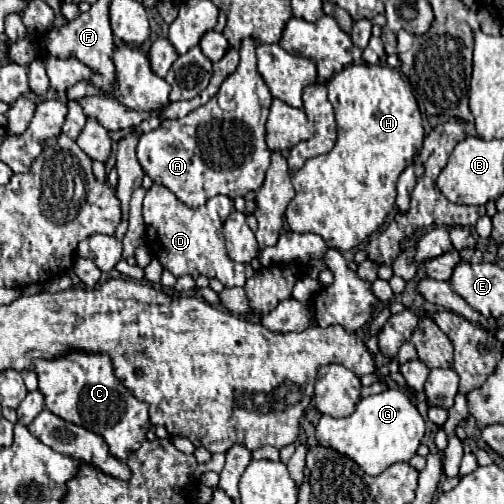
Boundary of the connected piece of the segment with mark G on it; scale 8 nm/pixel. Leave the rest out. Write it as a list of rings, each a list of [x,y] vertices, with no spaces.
[[[386,388],[380,394],[362,398],[350,416],[322,416],[316,426],[316,436],[322,446],[330,444],[334,450],[360,464],[360,468],[370,476],[382,474],[396,462],[408,462],[416,454],[424,432],[426,422],[412,402],[410,394],[402,388]]]

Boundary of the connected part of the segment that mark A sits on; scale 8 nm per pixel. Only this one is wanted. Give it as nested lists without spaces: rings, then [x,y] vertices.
[[[246,38],[240,46],[240,64],[218,94],[184,118],[164,120],[158,130],[140,136],[136,156],[154,184],[166,186],[188,208],[222,194],[228,198],[246,196],[262,186],[270,166],[266,146],[266,118],[272,94],[256,66],[256,40]]]

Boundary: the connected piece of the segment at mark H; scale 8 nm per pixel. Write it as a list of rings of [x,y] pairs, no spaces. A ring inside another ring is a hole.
[[[348,64],[342,72],[336,72],[330,80],[328,80],[328,98],[334,106],[334,114],[336,114],[336,124],[338,124],[338,140],[336,140],[336,146],[328,152],[328,154],[322,154],[322,156],[314,156],[314,158],[308,158],[306,164],[292,174],[292,184],[294,184],[294,190],[296,190],[296,196],[292,198],[292,202],[288,204],[288,210],[286,210],[286,222],[290,226],[290,230],[294,232],[312,232],[312,234],[318,234],[324,238],[326,246],[328,248],[336,248],[336,250],[352,250],[356,246],[360,246],[362,242],[366,242],[366,238],[370,234],[374,234],[386,220],[388,212],[392,210],[394,206],[394,200],[396,200],[396,180],[398,176],[404,172],[404,168],[408,168],[412,162],[414,162],[414,156],[416,152],[422,148],[422,140],[424,140],[424,126],[422,126],[422,114],[418,110],[418,104],[416,104],[416,98],[412,94],[411,85],[402,80],[401,73],[389,66],[381,66],[378,64]]]

